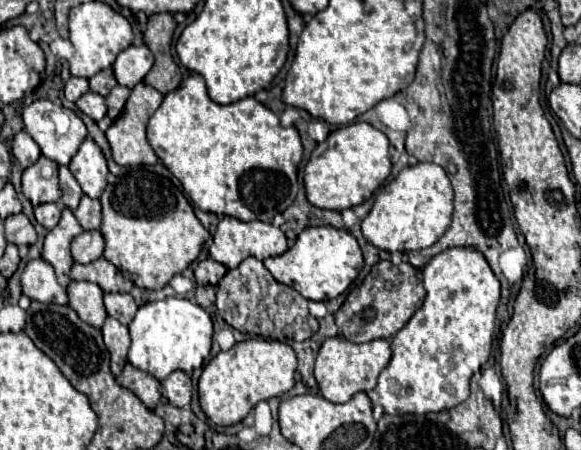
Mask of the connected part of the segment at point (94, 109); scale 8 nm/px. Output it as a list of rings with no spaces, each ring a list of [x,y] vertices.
[[[85,93],[77,99],[75,103],[85,115],[89,115],[93,121],[101,121],[107,113],[107,105],[105,105],[105,97],[97,95],[97,93]]]

